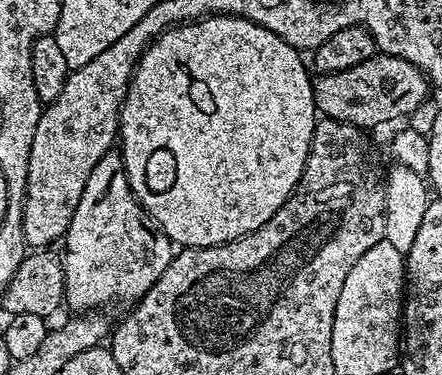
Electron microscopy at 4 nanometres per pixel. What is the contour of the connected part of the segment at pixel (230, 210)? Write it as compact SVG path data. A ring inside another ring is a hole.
M207 16L207 17L205 17L205 19L204 19L204 20L194 20L194 21L193 21L193 23L192 23L192 24L181 24L181 25L180 25L180 27L178 27L178 28L172 28L172 29L171 29L171 30L167 30L167 31L166 31L166 32L164 32L164 34L162 34L162 36L161 36L161 37L160 37L160 38L158 38L158 39L157 39L157 40L154 40L154 41L153 41L153 44L152 44L152 45L151 45L151 47L149 47L149 48L147 48L147 49L145 49L145 53L143 53L143 55L141 55L141 60L140 60L140 61L139 61L139 63L138 63L138 64L137 64L137 69L136 69L136 70L135 70L135 71L133 71L133 77L132 77L132 78L130 78L130 80L129 80L129 89L128 89L128 90L127 90L127 94L126 94L126 95L125 95L125 97L124 97L124 98L123 98L123 106L122 106L122 107L121 107L121 126L120 126L120 129L119 129L119 155L120 155L120 158L121 158L121 167L122 167L122 169L123 169L123 171L124 171L124 173L125 173L125 177L126 177L126 178L127 178L127 182L128 182L128 183L129 183L129 185L130 185L130 186L131 186L131 190L132 190L132 191L133 191L133 196L134 196L134 197L135 197L135 198L136 198L136 200L138 200L138 202L139 202L139 203L140 203L140 204L141 204L141 206L142 206L142 208L144 208L144 209L145 209L145 215L146 215L146 217L148 217L148 219L149 219L149 220L150 220L150 221L152 221L152 223L153 223L153 224L154 224L154 225L156 225L156 227L157 227L157 228L158 228L158 229L160 229L160 231L162 231L162 232L164 232L164 233L165 233L165 235L166 235L166 236L168 236L168 237L169 237L169 239L170 239L170 240L172 240L172 241L173 241L173 243L174 243L174 245L177 245L177 246L180 246L180 247L181 247L181 248L210 248L210 247L211 247L211 246L215 246L215 245L216 245L216 244L226 244L226 243L227 243L227 242L231 242L231 241L232 241L232 240L238 240L238 238L239 238L239 237L240 237L240 236L246 236L246 235L247 235L247 234L251 234L251 233L252 233L252 232L254 232L254 231L255 231L255 230L259 230L259 226L263 226L263 225L264 225L264 224L265 224L265 223L267 223L267 222L268 222L268 221L269 221L269 219L271 219L271 217L272 217L272 216L273 216L273 215L274 215L274 214L275 214L275 213L277 213L277 212L278 212L278 211L279 211L279 210L280 210L280 209L281 209L281 207L282 207L282 206L283 206L283 202L287 202L287 198L288 198L288 197L289 197L289 195L290 195L290 194L292 194L292 192L293 192L293 190L294 190L294 188L296 188L296 187L297 187L297 183L298 183L298 182L300 182L300 180L301 180L301 175L302 175L302 174L303 174L303 170L304 170L304 169L305 169L305 163L306 163L306 162L307 162L307 154L308 154L308 153L309 153L309 147L310 147L310 146L311 146L311 138L312 138L312 137L313 137L313 131L314 131L314 130L315 130L315 126L316 126L316 125L317 125L317 122L318 122L318 119L319 119L319 113L318 113L318 110L317 110L317 103L316 103L316 102L315 102L315 98L314 98L314 97L313 97L313 80L312 80L312 79L311 79L311 75L310 75L310 76L309 76L309 72L310 72L310 69L309 69L309 68L308 68L308 67L307 67L307 64L306 64L306 68L307 68L307 69L305 69L305 64L304 64L304 62L303 62L303 61L301 61L301 60L304 60L304 59L303 59L303 56L302 56L302 53L300 53L300 52L298 52L298 51L297 51L297 49L295 49L295 48L292 48L292 47L291 47L291 46L287 46L287 42L283 42L283 38L279 38L279 37L278 37L278 36L276 36L276 35L275 35L275 34L271 34L271 30L263 30L263 26L259 26L259 25L258 25L258 24L256 24L256 23L255 23L255 22L251 22L251 21L250 21L250 20L248 20L248 19L247 19L247 18L239 18L239 17L238 17L238 16Z

